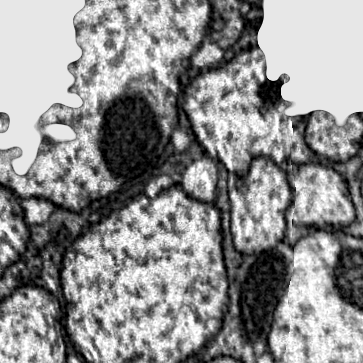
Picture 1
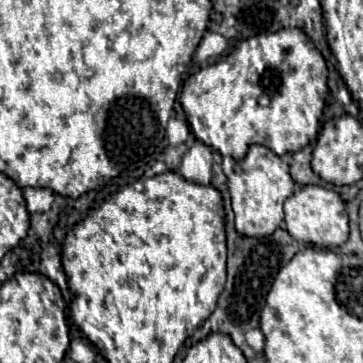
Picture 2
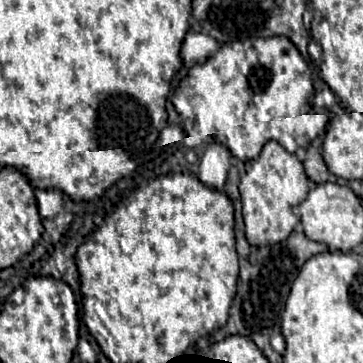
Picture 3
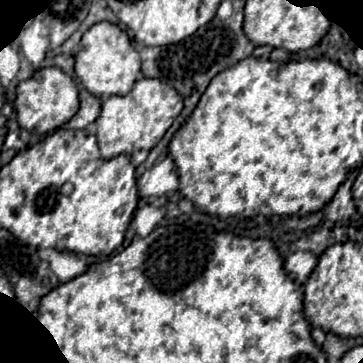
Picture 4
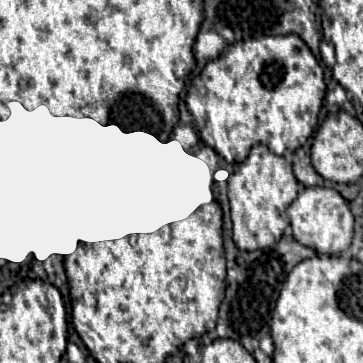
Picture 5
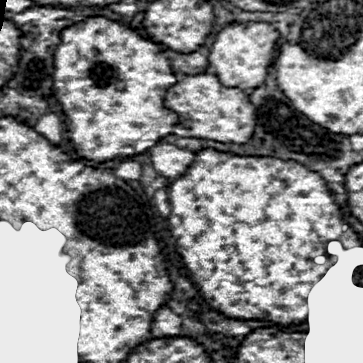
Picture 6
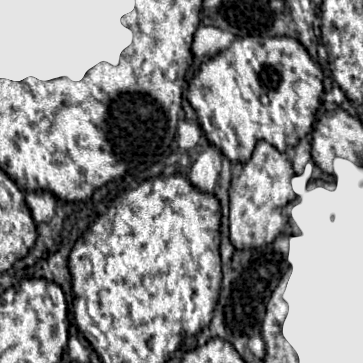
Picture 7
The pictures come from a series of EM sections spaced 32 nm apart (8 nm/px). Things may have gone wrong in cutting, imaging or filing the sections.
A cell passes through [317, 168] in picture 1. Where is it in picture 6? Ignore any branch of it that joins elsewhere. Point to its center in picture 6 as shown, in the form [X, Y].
[242, 54]

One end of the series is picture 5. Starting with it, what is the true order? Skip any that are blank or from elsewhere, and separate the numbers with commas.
5, 3, 7, 4, 2, 6, 1

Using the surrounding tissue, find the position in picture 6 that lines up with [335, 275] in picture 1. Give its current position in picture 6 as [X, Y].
[317, 58]

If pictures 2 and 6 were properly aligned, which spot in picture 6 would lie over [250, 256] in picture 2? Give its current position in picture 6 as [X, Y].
[275, 132]

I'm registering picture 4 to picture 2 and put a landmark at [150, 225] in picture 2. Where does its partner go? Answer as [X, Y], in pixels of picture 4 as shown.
[239, 168]

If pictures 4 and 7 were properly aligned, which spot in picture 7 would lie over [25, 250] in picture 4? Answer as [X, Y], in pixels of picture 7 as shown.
[246, 27]

